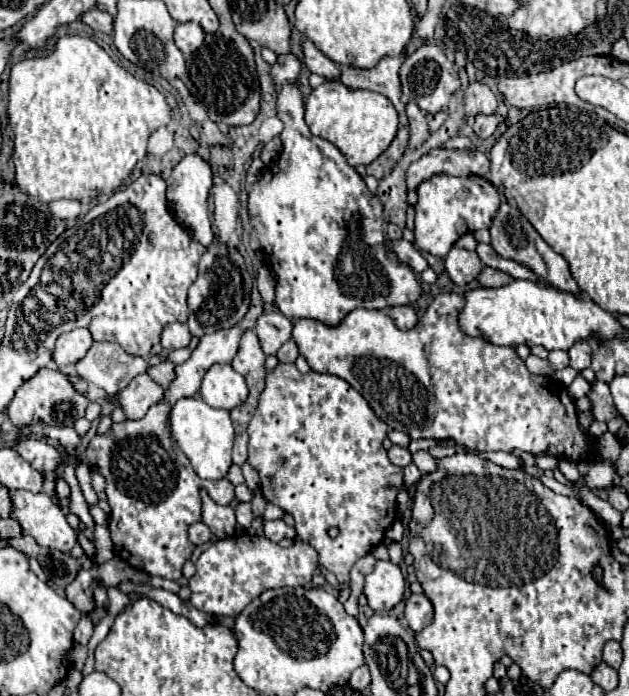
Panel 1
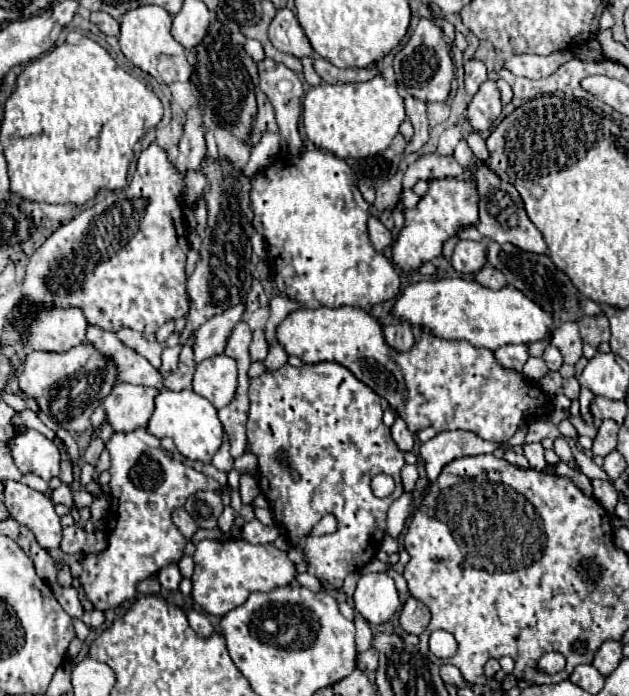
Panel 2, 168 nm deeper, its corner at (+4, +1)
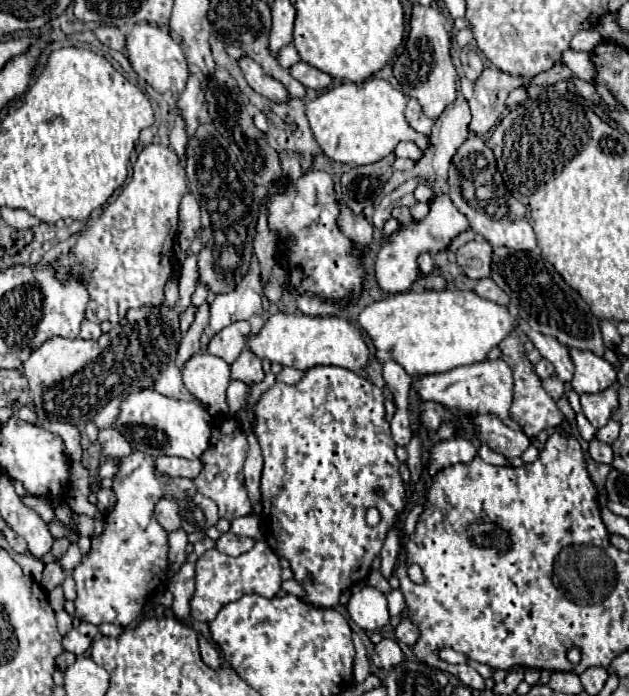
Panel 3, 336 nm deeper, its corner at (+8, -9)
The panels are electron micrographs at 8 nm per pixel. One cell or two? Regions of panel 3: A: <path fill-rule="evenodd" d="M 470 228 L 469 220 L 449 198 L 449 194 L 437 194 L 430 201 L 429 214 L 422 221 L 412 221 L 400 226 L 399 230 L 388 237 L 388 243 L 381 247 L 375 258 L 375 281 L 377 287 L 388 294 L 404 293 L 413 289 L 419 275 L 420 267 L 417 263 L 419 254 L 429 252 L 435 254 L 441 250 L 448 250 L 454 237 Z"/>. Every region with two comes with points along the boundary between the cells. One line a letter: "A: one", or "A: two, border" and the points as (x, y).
A: one

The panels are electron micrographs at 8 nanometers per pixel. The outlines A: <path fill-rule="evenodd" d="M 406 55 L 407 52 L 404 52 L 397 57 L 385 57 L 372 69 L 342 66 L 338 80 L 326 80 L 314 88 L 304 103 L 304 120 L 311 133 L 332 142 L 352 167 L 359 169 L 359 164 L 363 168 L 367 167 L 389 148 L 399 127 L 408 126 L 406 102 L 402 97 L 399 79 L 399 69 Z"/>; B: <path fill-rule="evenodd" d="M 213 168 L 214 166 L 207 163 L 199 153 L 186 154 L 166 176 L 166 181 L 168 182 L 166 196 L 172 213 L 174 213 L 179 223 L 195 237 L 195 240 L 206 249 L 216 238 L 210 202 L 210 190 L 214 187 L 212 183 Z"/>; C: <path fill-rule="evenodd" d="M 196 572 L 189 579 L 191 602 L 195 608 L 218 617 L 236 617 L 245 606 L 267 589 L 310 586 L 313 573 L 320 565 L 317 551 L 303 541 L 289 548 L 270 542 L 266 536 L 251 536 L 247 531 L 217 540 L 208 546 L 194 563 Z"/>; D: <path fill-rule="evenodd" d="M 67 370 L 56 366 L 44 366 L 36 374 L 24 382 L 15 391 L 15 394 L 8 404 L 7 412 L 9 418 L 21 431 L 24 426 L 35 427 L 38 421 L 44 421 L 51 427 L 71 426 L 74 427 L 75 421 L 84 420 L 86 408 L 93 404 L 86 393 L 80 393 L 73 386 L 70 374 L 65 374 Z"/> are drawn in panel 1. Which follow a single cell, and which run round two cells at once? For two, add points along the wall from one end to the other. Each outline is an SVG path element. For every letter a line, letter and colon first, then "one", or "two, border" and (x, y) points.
A: two, border (338, 80), (353, 89), (368, 89), (382, 93), (395, 107), (398, 121), (401, 125)
B: one
C: one
D: one

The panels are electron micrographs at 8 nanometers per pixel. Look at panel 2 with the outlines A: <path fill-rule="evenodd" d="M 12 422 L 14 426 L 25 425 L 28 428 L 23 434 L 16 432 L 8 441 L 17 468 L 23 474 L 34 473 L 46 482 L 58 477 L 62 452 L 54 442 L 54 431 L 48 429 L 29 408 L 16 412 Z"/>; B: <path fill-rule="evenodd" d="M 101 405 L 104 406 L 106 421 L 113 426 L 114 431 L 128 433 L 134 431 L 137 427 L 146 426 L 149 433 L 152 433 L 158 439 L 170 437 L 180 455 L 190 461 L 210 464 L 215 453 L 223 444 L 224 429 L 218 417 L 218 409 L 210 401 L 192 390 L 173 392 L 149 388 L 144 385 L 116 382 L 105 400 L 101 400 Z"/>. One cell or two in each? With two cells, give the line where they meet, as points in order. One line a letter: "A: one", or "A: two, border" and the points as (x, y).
A: two, border (28, 429), (36, 429), (53, 440)
B: two, border (160, 390), (154, 398), (154, 409), (146, 426)

